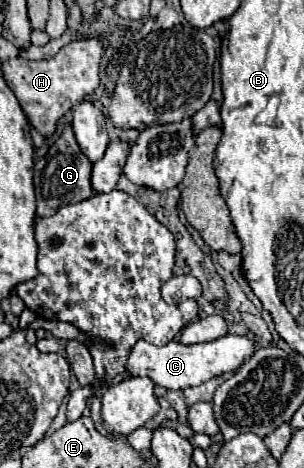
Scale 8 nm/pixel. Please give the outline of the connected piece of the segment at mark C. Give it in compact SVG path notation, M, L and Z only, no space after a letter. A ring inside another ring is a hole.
M225 335L211 343L199 343L199 345L183 345L177 341L169 341L163 347L151 345L143 339L139 339L127 359L125 373L129 375L147 375L155 385L161 385L169 391L179 391L185 387L197 387L221 373L235 371L243 361L247 361L255 351L255 343L249 337L241 335Z

